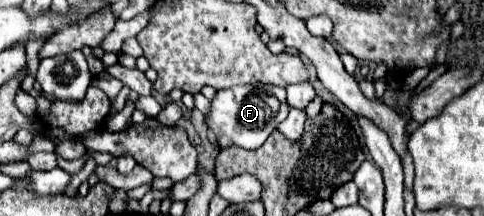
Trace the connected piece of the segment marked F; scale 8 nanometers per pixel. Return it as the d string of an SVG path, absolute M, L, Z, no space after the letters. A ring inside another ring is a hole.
M267 83L263 85L263 95L261 95L255 85L237 85L217 91L215 99L211 101L207 125L215 131L217 143L221 147L239 145L243 149L257 149L267 141L267 137L285 117L287 117L287 101L283 87ZM273 99L277 99L277 105L273 105Z

